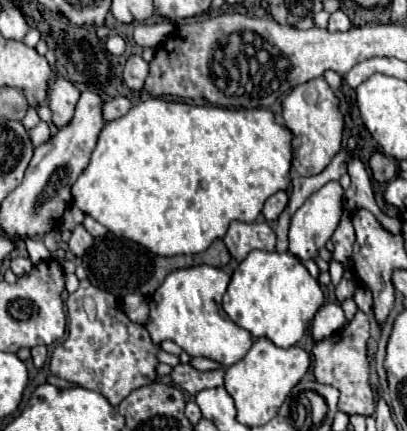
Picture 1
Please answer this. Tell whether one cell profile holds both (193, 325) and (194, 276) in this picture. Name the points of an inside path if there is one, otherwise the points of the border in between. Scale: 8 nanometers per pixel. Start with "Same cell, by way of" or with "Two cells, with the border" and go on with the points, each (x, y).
Same cell, by way of (194, 322)

